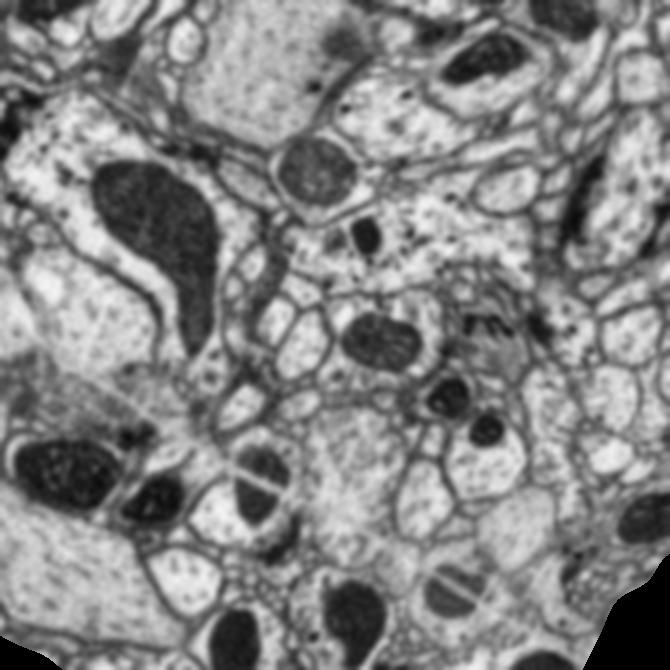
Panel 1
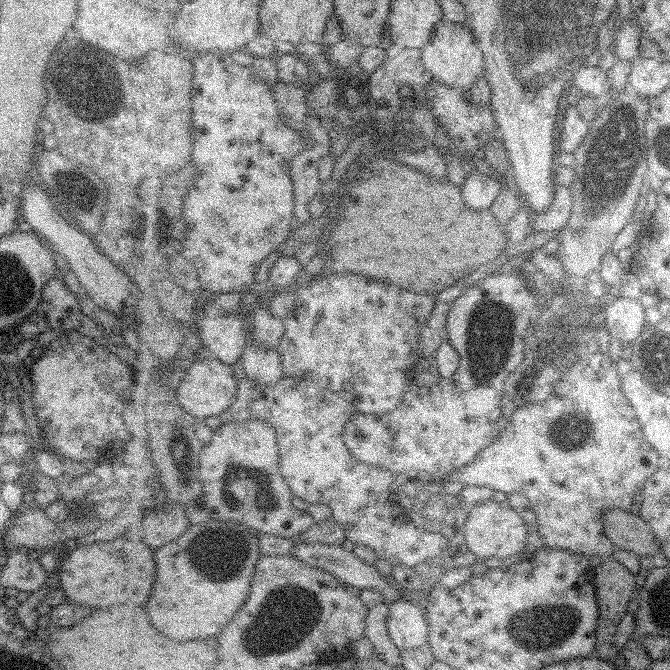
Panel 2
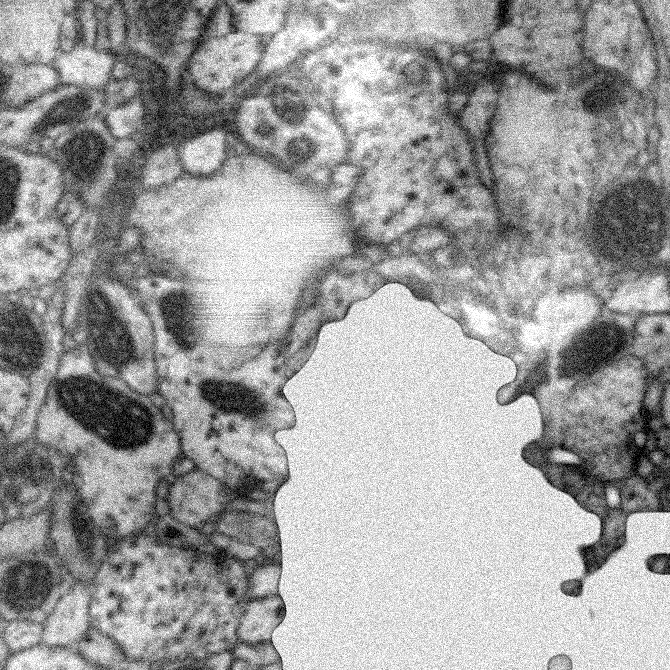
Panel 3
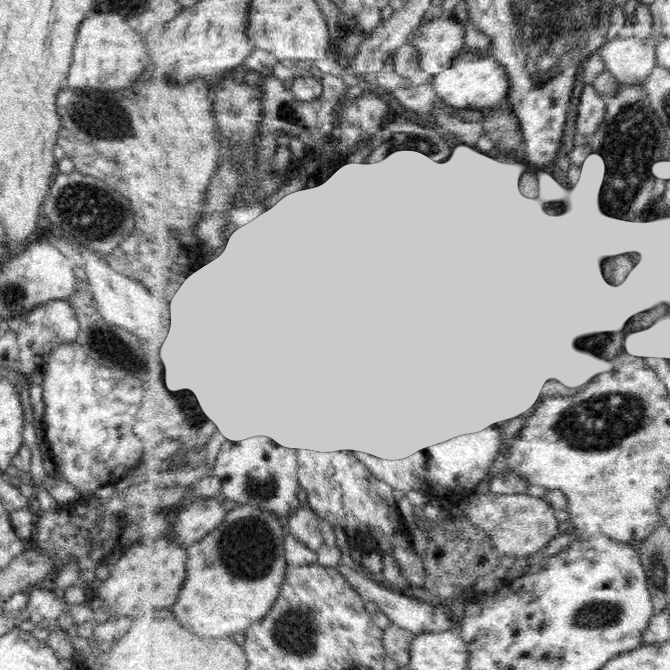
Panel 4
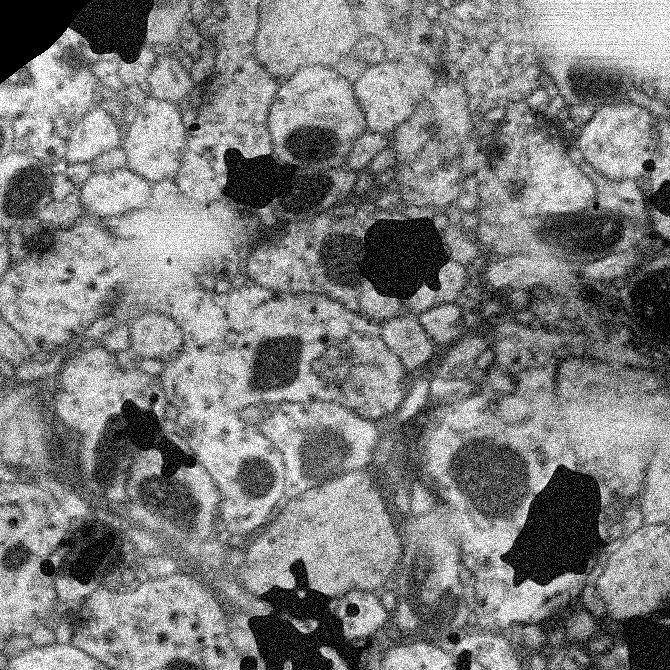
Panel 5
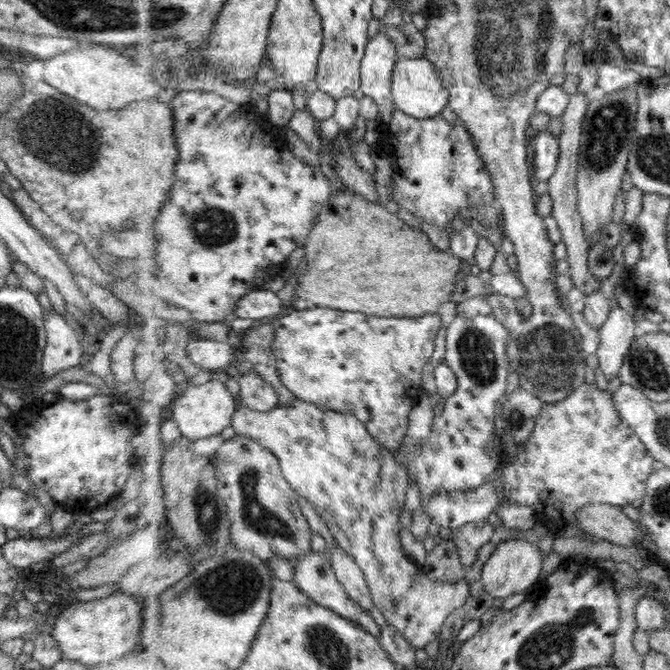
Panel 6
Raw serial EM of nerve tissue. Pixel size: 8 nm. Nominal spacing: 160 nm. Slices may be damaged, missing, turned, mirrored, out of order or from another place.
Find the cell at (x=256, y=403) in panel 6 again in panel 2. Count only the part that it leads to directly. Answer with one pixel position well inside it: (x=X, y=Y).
(x=264, y=367)

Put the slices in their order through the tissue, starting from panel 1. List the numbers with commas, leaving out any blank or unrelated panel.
1, 5, 3, 4, 2, 6

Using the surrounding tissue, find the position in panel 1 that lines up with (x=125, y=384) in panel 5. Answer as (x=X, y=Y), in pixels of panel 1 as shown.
(x=535, y=131)

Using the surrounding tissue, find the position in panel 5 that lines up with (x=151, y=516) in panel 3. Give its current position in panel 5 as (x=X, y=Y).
(x=105, y=341)

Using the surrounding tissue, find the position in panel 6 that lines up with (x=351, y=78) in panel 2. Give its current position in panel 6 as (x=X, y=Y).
(x=339, y=124)

